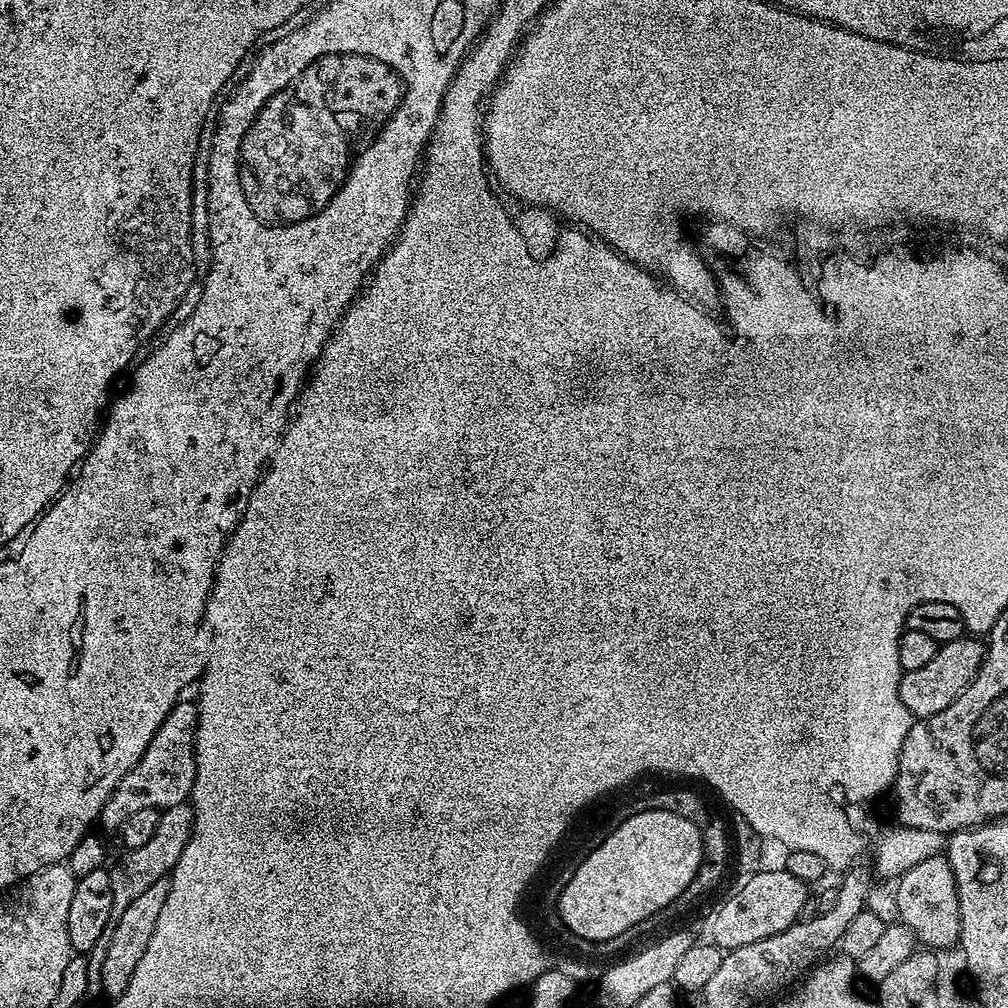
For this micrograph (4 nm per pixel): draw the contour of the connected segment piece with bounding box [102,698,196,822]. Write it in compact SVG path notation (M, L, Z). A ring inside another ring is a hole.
M181 699L166 714L158 730L150 738L150 746L146 746L135 766L112 789L112 795L104 803L103 819L119 822L134 810L143 808L163 810L185 803L192 795L192 786L196 777L195 734L195 703L191 699Z

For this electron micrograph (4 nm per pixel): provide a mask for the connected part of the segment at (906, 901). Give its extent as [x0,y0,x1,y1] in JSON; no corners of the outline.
[894,855,961,951]

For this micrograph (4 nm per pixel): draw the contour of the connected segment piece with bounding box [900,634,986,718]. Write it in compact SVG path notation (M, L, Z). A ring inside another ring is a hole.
M968 634L954 642L939 645L934 658L930 658L930 662L926 662L926 666L901 675L900 701L902 706L913 718L933 716L938 714L938 710L946 710L946 706L950 706L950 702L954 702L954 698L961 696L966 690L966 686L970 686L970 682L978 674L984 661L985 647L983 639L973 638Z

